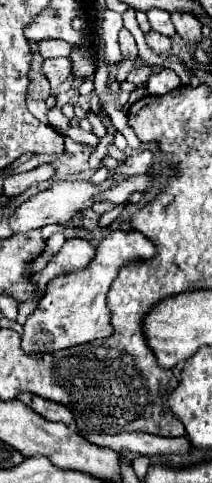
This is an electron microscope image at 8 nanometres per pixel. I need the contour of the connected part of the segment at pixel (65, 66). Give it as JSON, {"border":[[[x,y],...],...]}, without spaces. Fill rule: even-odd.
{"border":[[[44,59],[42,71],[48,77],[52,89],[56,89],[62,81],[66,81],[70,77],[72,63],[70,63],[70,59]]]}

